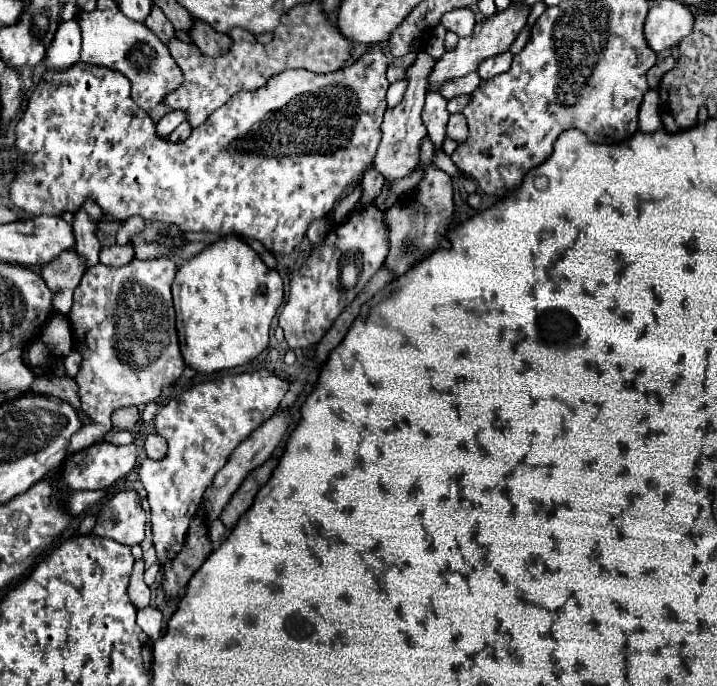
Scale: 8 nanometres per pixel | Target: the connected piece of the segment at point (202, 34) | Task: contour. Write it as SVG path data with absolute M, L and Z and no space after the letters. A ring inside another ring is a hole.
M193 18L193 26L189 30L189 36L193 40L193 44L209 56L217 56L217 54L225 54L225 50L229 50L229 38L227 34L221 34L217 30L213 30L209 24L205 24L199 18Z

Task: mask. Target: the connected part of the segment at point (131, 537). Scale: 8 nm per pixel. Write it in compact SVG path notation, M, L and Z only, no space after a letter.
M119 490L117 494L113 494L101 506L101 510L97 514L95 528L91 530L91 534L103 536L103 538L111 538L111 540L117 540L117 542L127 544L127 546L141 544L143 538L145 538L145 510L141 508L139 494L135 490Z

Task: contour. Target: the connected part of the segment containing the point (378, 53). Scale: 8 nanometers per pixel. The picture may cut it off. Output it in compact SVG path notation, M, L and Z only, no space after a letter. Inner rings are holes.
M377 44L369 52L365 52L357 62L353 62L351 66L345 66L333 74L313 74L307 70L285 70L285 72L269 78L269 82L265 86L261 86L253 92L237 92L229 100L229 104L215 110L201 126L197 126L197 130L193 130L187 140L175 142L175 144L169 142L167 138L157 138L155 124L151 122L147 112L141 110L129 98L129 80L123 74L117 74L115 70L109 70L103 66L85 66L83 62L77 62L69 70L61 70L61 72L47 70L43 74L43 82L31 94L31 98L27 102L27 110L15 128L17 130L15 148L17 148L19 156L25 160L23 160L23 166L15 174L15 180L11 184L11 190L9 190L11 200L15 206L25 210L29 216L43 216L43 214L61 216L63 212L75 212L81 206L81 202L85 202L85 198L93 198L101 206L101 210L113 220L141 216L149 222L167 222L167 224L181 226L181 230L189 230L189 232L213 232L213 234L235 232L235 234L243 234L247 238L259 240L273 256L291 254L295 250L295 246L303 240L307 226L313 220L327 216L329 210L333 208L333 204L337 202L337 198L341 196L341 192L347 188L347 184L357 180L373 164L373 154L381 142L383 114L387 110L387 102L385 102L385 94L389 88L389 82L385 78L387 64L389 62L387 62L387 56L383 54L383 44Z

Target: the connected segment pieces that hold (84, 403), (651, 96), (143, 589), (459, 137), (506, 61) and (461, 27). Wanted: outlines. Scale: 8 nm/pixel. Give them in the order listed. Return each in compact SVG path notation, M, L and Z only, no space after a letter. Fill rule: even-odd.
M133 258L121 268L97 264L85 270L79 286L75 288L73 306L67 318L73 330L73 346L77 346L77 352L83 358L79 374L75 376L81 408L93 424L81 426L81 430L73 434L67 446L67 456L101 442L109 432L111 412L121 406L155 402L163 386L175 384L175 380L185 370L171 304L171 284L175 272L177 266L169 262L169 258ZM165 328L169 328L167 334ZM151 334L157 338L147 342L147 336ZM163 334L167 340L161 338Z
M649 90L643 96L643 104L639 110L639 130L641 132L653 132L653 130L661 130L661 116L659 116L659 92L657 90Z
M137 560L133 574L131 574L131 584L129 584L129 598L137 608L149 606L149 600L151 600L151 592L147 588L147 584L143 582L143 572L145 572L143 560Z
M462 113L450 114L446 127L446 137L455 140L457 143L462 143L467 139L468 127Z
M511 52L491 56L491 58L487 58L487 60L483 60L483 62L479 64L479 70L477 70L477 72L479 72L479 76L481 76L483 80L489 80L489 78L493 78L493 76L497 76L497 74L507 72L507 70L511 68L511 60L513 60L513 54L511 54Z
M457 8L457 10L445 12L441 18L441 24L445 26L445 30L455 32L459 38L469 36L475 26L475 14L469 8Z

